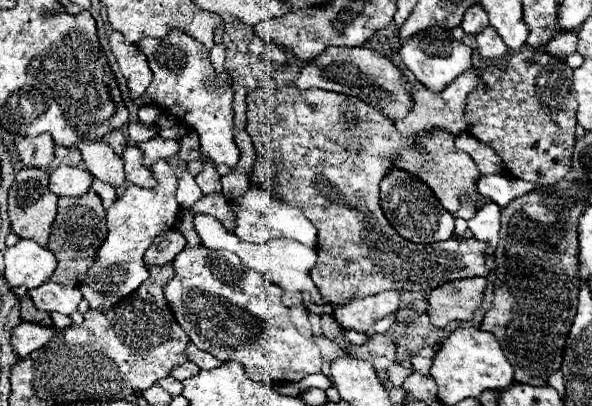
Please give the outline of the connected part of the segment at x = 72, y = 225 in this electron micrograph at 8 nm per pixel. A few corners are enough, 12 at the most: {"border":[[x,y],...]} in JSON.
{"border":[[88,191],[60,197],[48,249],[52,281],[78,287],[106,239],[106,209]]}

